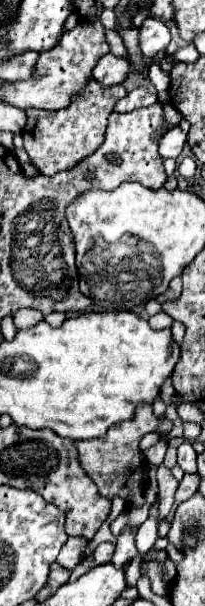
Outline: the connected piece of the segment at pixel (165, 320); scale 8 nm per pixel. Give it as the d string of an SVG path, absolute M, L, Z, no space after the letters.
M161 312L161 314L151 316L151 318L149 318L149 324L151 324L151 328L155 328L155 330L161 330L161 328L171 328L173 318L171 318L171 316L167 316L165 312Z

